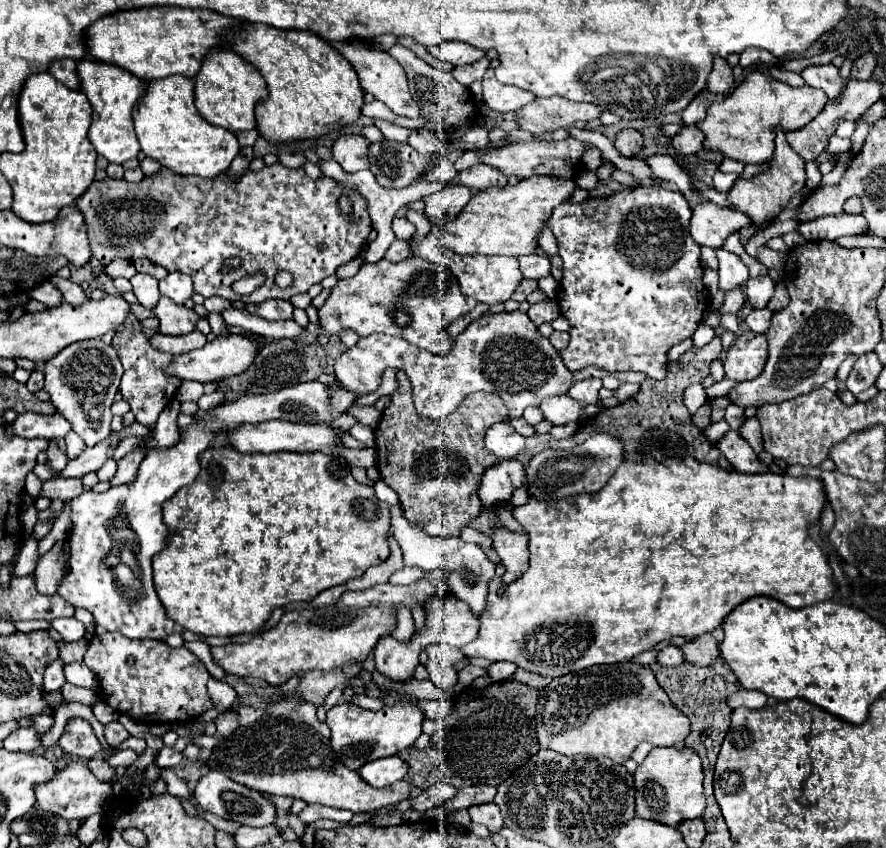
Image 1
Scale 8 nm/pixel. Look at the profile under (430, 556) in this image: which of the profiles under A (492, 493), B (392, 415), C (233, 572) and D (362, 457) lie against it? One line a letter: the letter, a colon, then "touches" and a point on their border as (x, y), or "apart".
A: apart
B: touches (423, 528)
C: touches (390, 519)
D: apart

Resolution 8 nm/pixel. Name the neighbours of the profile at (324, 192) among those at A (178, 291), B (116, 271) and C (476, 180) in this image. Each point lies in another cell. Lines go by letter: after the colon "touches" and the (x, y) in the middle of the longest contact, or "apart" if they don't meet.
A: touches (187, 275)
B: touches (119, 257)
C: apart

